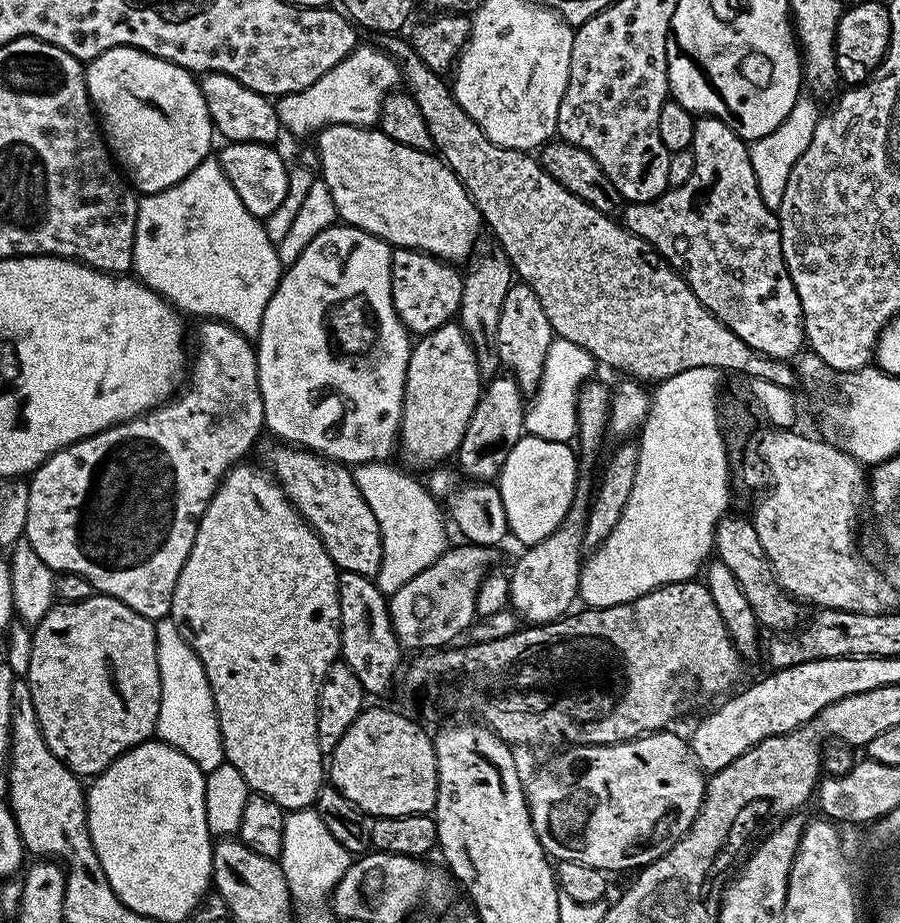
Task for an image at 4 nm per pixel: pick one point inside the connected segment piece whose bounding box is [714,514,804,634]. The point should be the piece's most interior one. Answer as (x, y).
(736, 544)

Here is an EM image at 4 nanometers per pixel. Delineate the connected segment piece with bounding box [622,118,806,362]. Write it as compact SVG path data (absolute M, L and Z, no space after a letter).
M697 119L690 149L696 161L688 181L677 188L669 188L657 200L647 204L629 203L622 220L629 232L641 236L662 254L669 268L679 271L695 290L696 297L719 316L734 335L742 338L746 346L770 359L792 362L801 355L806 344L804 311L782 255L780 221L777 213L764 205L767 204L766 197L760 192L748 148L749 145L721 120Z

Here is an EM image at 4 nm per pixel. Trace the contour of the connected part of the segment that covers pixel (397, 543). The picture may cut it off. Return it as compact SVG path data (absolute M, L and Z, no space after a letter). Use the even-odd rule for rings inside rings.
M373 462L357 464L354 468L356 484L370 510L374 510L382 534L382 566L374 579L385 594L397 592L414 578L414 574L422 574L422 570L433 564L450 544L444 533L445 517L436 497L426 490L423 483L403 476L390 465L388 462Z

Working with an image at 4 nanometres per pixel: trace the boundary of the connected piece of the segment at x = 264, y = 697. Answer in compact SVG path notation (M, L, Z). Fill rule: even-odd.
M240 462L235 466L227 469L226 475L220 481L220 487L216 489L216 493L208 501L208 507L204 509L199 517L196 526L196 537L192 543L190 554L186 558L186 562L182 566L182 570L178 574L178 582L174 586L174 594L172 595L172 611L170 619L178 626L178 630L182 630L182 638L186 638L186 642L194 650L194 654L198 654L198 658L202 662L202 670L206 670L206 678L210 682L210 690L214 698L214 706L218 714L218 722L220 723L220 733L222 734L222 746L224 747L224 758L227 763L234 766L234 770L238 770L238 774L242 774L242 778L246 778L249 789L252 792L262 794L266 798L270 798L274 802L278 802L278 806L282 806L286 810L293 809L311 809L316 803L315 800L320 796L320 787L326 784L326 754L318 746L318 722L316 721L316 703L318 702L318 690L322 678L326 674L326 670L330 670L330 666L340 656L340 603L338 602L338 582L340 581L340 572L336 564L332 560L330 554L326 554L326 550L322 546L322 542L316 536L316 531L307 524L296 511L296 507L292 505L292 501L284 494L283 488L267 471L259 472L256 468L251 468L248 462Z

